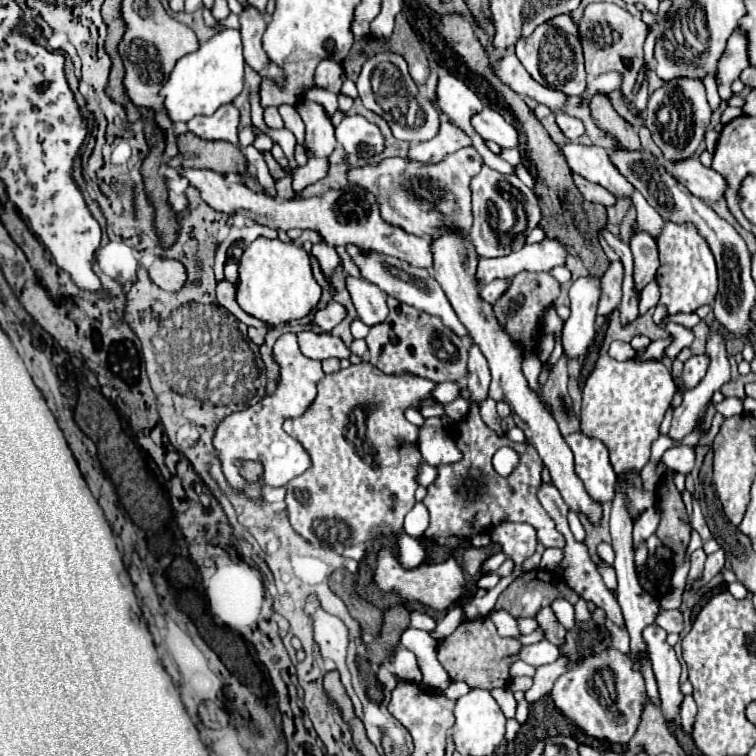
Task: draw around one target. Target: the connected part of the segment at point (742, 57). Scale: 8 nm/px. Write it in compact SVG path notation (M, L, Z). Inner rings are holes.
M738 30L730 36L728 48L726 48L726 52L724 52L724 56L720 58L720 64L718 64L718 92L720 92L720 98L724 102L728 102L732 98L730 84L748 66L750 66L750 62L748 62L748 40Z

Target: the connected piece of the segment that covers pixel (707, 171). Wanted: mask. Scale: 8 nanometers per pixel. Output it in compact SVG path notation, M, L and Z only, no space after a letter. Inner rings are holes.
M696 156L692 160L684 160L684 164L670 164L668 170L692 194L700 196L710 204L722 200L728 190L728 182L712 168L704 168Z

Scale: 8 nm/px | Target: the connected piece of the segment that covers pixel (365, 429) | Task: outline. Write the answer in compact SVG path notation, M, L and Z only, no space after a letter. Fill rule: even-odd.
M360 362L320 380L316 404L312 404L304 416L284 422L284 430L300 444L304 444L312 456L310 472L296 476L288 484L288 502L292 502L292 526L298 534L308 540L316 540L320 546L340 552L340 548L352 546L354 540L368 542L378 536L392 536L402 532L404 516L416 502L416 476L422 464L422 454L418 450L418 426L404 418L404 410L418 410L426 398L432 398L434 388L436 384L432 380L408 372L384 374L370 362Z

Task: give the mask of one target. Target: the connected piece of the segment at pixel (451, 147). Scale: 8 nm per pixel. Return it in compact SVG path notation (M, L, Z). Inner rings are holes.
M448 122L448 124L440 124L440 132L426 142L418 142L410 146L410 160L420 162L420 164L438 164L440 160L444 160L446 154L458 152L460 148L470 146L470 138L464 134L464 130L460 130L456 124Z

